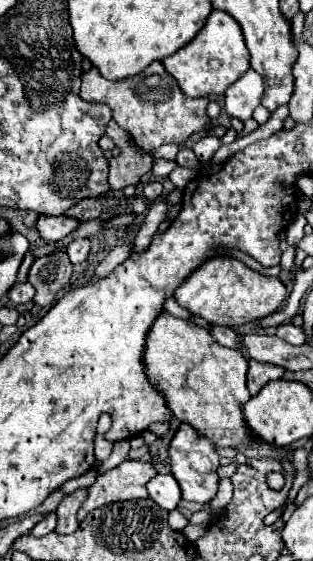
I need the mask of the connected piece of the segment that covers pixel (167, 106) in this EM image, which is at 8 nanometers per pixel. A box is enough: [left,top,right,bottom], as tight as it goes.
[80,61,210,151]

